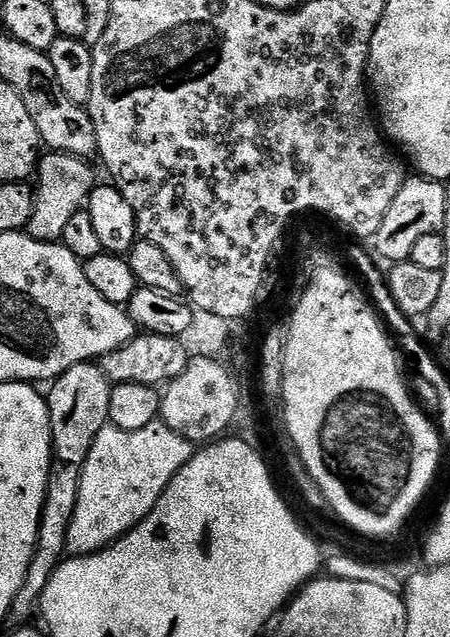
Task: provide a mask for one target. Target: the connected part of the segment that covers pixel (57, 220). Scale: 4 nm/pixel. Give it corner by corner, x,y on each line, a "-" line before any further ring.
49,152
38,161
35,171
35,212
31,216
27,232
40,242
56,242
63,236
71,216
86,209
95,185
90,163
70,154

